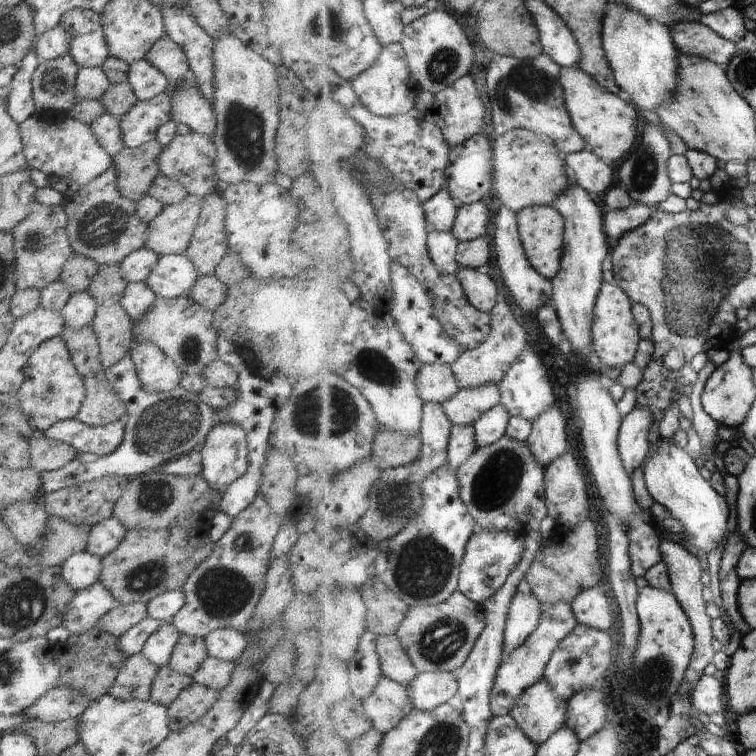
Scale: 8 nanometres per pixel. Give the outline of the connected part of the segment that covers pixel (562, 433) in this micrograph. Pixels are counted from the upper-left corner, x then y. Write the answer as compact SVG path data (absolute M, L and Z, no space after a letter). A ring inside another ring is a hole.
M556 406L546 412L538 422L533 422L533 437L529 445L533 447L538 462L545 466L547 471L550 466L568 452L568 424L562 410Z

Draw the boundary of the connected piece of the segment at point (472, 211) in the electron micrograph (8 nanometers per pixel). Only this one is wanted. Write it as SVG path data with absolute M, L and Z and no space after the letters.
M487 202L460 205L453 233L461 242L475 240L488 234L490 224L490 208Z

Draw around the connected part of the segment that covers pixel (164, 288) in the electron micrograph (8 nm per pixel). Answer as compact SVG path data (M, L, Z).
M169 254L159 257L145 283L157 297L188 298L198 277L194 264L186 256Z

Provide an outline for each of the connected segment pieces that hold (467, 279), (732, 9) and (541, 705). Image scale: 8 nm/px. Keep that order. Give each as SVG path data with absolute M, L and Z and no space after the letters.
M462 267L458 276L465 286L470 302L478 307L478 310L491 314L492 310L498 306L501 295L498 294L496 282L485 269Z
M733 4L728 8L724 8L724 10L703 14L700 20L724 38L738 43L740 40L744 40L744 36L750 30L750 27L746 26L745 15L740 4Z
M544 677L544 680L538 682L536 686L532 686L522 695L520 701L511 714L517 719L518 724L534 739L539 746L545 745L557 732L565 727L569 714L569 702L558 694L554 684Z

